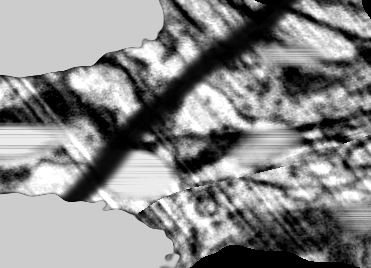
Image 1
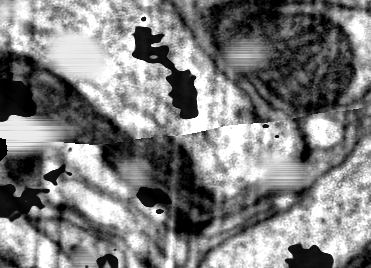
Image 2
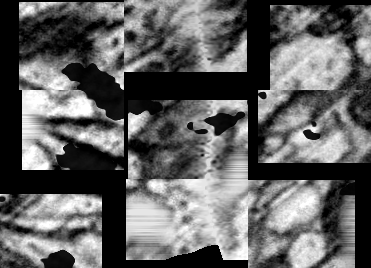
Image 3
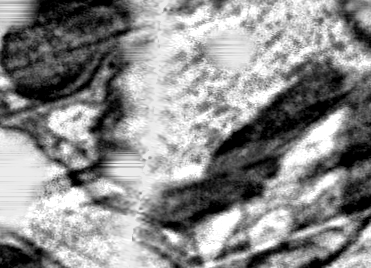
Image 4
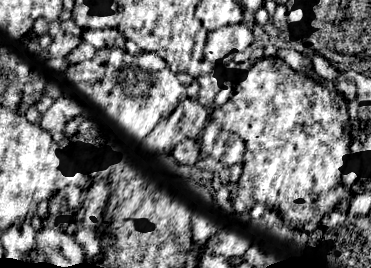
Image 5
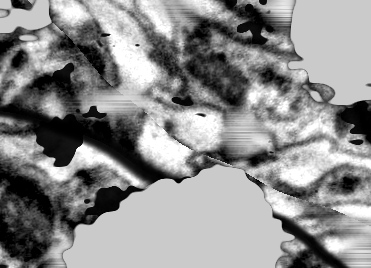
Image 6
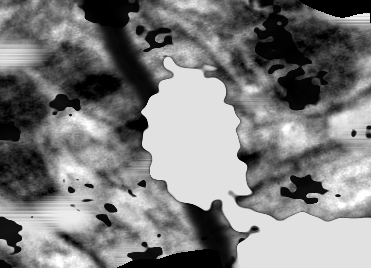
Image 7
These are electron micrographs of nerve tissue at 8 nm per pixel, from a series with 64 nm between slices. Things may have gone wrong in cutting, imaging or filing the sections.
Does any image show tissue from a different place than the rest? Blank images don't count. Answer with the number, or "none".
5

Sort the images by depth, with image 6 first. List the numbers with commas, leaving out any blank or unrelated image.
6, 1, 3, 7, 4, 2

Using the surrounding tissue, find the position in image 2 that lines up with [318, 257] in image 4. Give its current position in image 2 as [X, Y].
[69, 244]

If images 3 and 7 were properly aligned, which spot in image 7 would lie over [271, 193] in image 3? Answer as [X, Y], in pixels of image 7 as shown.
[105, 171]

